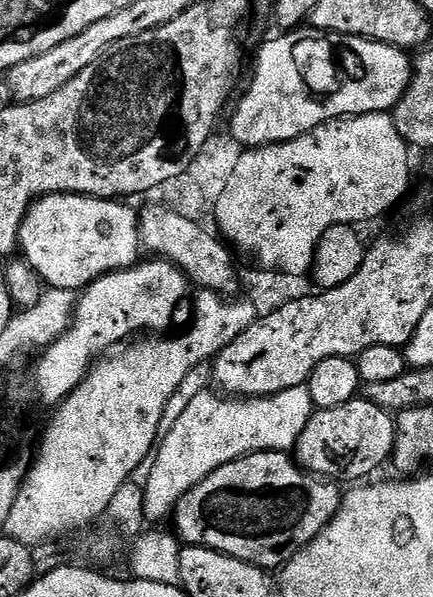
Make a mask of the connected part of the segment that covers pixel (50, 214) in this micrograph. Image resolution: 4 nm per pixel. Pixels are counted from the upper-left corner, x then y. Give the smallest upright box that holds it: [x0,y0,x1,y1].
[19,195,141,292]

